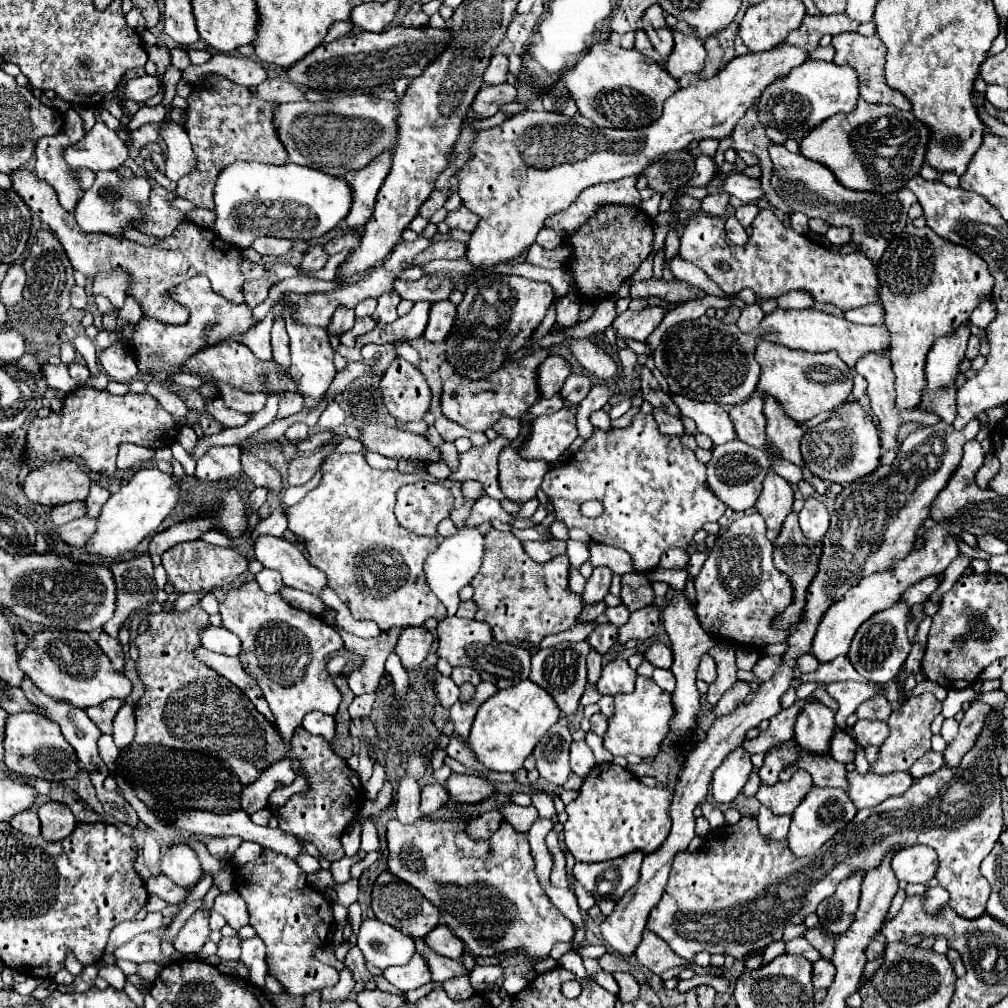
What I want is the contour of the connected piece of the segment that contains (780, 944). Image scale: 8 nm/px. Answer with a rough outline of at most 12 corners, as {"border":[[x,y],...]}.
{"border":[[785,942],[769,945],[763,953],[762,965],[785,952]]}

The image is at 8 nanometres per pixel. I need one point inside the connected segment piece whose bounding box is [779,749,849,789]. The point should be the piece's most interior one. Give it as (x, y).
(825, 772)

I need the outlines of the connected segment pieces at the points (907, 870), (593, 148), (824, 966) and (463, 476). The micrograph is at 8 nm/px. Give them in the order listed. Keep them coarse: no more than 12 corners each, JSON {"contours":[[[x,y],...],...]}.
{"contours":[[[913,845],[891,859],[899,881],[927,883],[937,853]],[[807,51],[735,57],[643,129],[523,111],[455,171],[465,285],[597,183],[731,133]],[[827,959],[813,963],[815,989],[827,989],[835,967]],[[509,439],[459,455],[461,465],[447,479],[479,481],[487,495],[503,501],[497,457]]]}

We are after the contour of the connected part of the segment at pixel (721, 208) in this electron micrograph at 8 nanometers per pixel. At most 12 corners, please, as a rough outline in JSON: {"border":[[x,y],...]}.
{"border":[[707,195],[701,211],[713,217],[725,213],[729,195]]}

